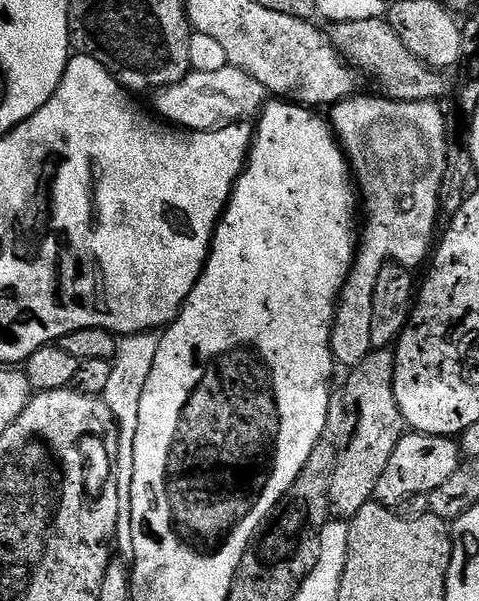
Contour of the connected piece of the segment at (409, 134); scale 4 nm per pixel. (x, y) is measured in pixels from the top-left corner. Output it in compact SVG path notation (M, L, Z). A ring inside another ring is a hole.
M357 94L348 100L331 105L330 123L332 131L340 141L347 156L362 201L362 239L356 250L356 261L344 280L344 289L336 306L336 322L332 326L332 358L344 370L358 366L373 351L370 342L370 318L374 306L374 282L378 282L378 270L386 263L401 264L409 270L429 257L437 235L439 191L442 187L443 171L446 170L448 148L448 121L445 109L430 100L390 100L383 95L363 96Z

